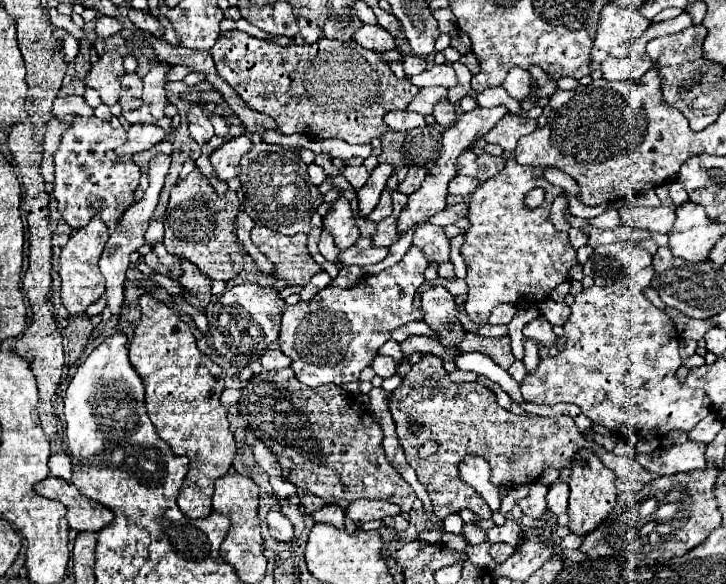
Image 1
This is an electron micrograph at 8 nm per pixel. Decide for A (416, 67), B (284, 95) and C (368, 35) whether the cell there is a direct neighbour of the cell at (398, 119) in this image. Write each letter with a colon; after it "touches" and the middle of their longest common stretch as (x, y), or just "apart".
A: apart
B: touches (387, 113)
C: apart

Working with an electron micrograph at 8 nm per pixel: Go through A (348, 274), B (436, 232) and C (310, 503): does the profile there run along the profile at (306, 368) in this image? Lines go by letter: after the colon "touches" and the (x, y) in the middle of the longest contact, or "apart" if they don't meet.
A: touches (346, 287)
B: touches (422, 252)
C: apart

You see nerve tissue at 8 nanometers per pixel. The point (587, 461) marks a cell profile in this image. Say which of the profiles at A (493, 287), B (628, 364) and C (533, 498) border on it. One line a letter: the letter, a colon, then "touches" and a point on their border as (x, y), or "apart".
A: apart
B: apart
C: apart

